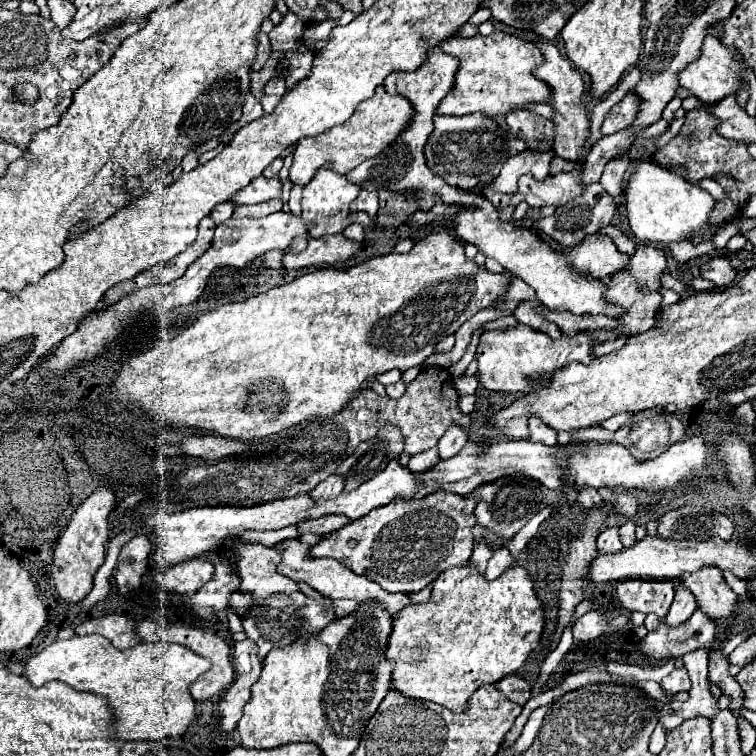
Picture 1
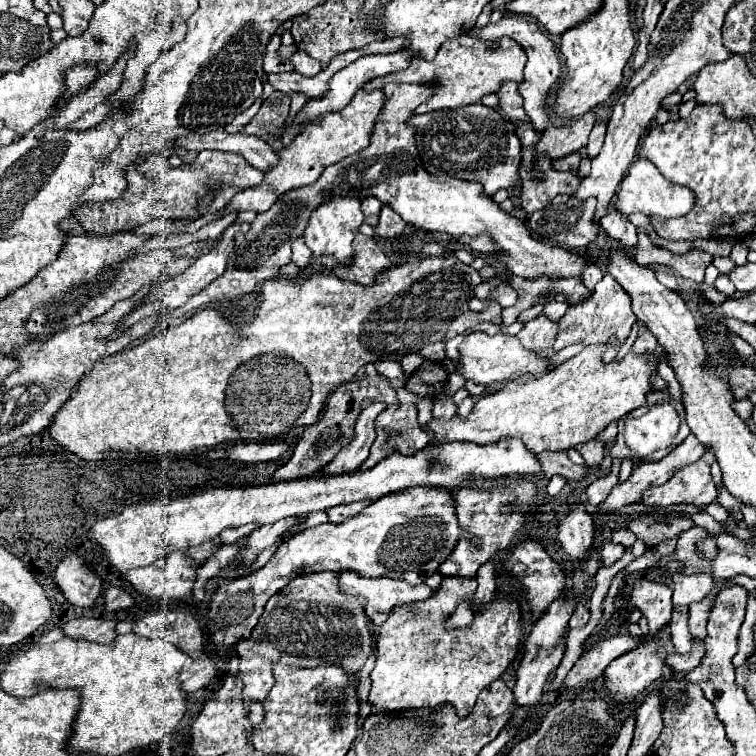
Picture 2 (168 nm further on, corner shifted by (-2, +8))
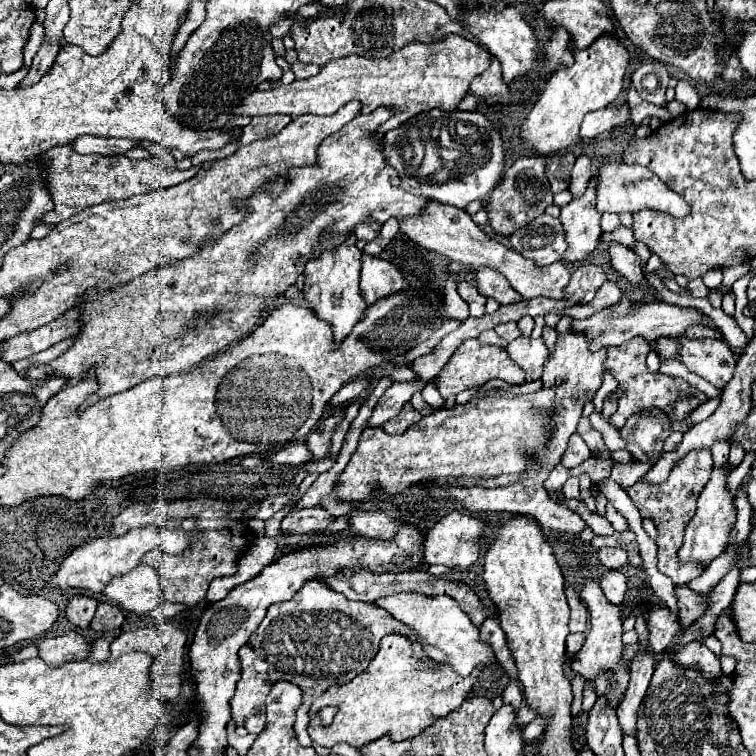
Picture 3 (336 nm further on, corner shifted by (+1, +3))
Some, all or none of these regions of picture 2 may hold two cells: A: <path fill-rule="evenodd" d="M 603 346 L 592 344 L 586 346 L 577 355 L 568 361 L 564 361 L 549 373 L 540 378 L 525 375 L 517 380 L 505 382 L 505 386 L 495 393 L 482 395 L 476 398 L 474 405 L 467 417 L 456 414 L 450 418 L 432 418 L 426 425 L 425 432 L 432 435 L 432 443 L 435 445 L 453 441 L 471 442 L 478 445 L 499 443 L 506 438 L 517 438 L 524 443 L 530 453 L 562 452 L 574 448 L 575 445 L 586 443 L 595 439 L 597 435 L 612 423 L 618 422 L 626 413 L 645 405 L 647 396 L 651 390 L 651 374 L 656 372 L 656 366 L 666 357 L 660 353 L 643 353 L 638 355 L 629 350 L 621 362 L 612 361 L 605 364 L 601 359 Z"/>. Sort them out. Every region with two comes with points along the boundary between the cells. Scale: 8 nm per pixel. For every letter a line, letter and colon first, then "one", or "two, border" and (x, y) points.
A: one

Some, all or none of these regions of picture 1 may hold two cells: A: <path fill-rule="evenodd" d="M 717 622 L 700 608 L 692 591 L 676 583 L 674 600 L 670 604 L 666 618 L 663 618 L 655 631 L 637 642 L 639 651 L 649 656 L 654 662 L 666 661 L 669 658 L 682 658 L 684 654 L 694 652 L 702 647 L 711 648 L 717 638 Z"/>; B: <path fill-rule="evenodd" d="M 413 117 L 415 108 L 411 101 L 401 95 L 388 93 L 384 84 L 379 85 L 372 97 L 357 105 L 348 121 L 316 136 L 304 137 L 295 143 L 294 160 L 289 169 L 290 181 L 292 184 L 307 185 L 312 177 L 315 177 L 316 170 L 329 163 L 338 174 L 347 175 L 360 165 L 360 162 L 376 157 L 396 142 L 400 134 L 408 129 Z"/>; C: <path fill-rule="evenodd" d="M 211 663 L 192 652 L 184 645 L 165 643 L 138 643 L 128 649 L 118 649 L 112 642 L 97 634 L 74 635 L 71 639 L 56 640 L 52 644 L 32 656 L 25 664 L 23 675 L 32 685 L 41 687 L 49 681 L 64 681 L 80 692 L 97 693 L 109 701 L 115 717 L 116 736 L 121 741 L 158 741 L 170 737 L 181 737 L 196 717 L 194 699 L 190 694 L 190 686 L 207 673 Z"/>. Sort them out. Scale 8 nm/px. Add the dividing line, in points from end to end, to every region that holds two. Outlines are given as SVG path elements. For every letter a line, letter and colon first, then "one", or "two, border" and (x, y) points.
A: two, border (697, 607), (682, 624), (669, 626), (662, 620)
B: one
C: one

